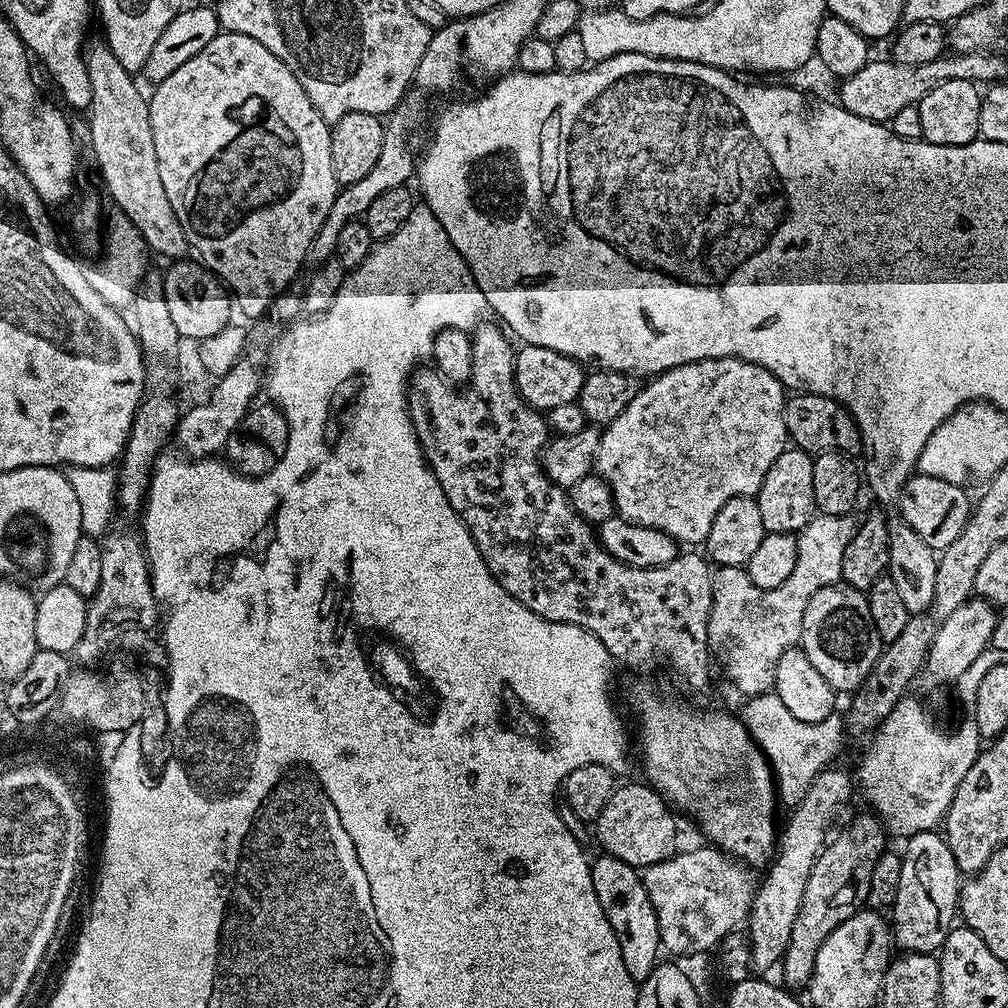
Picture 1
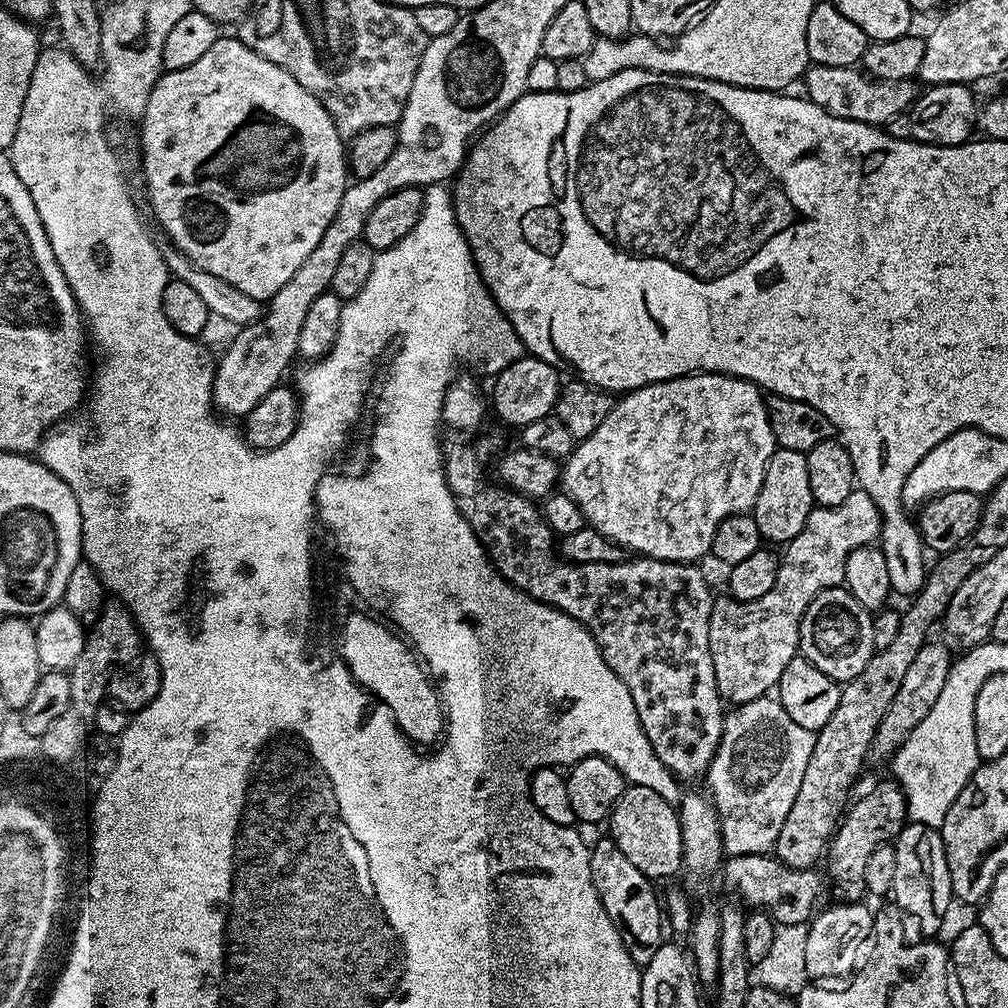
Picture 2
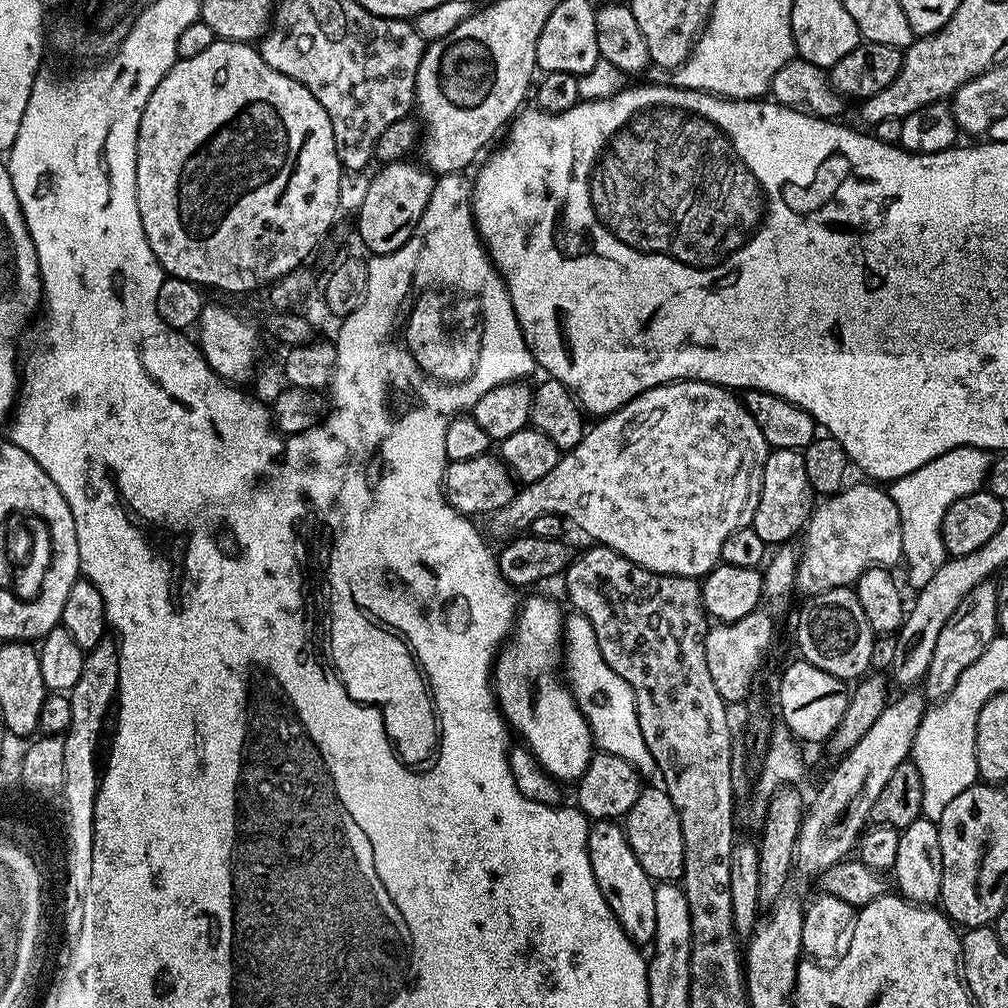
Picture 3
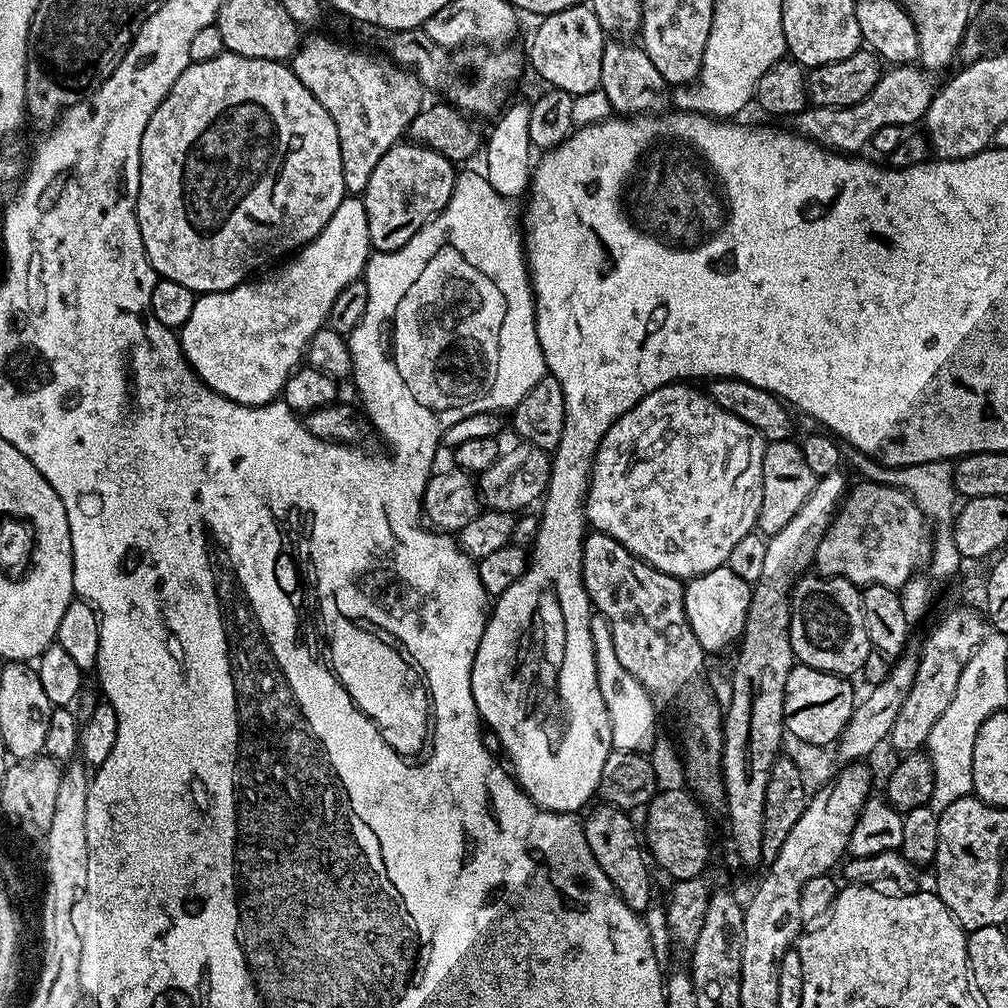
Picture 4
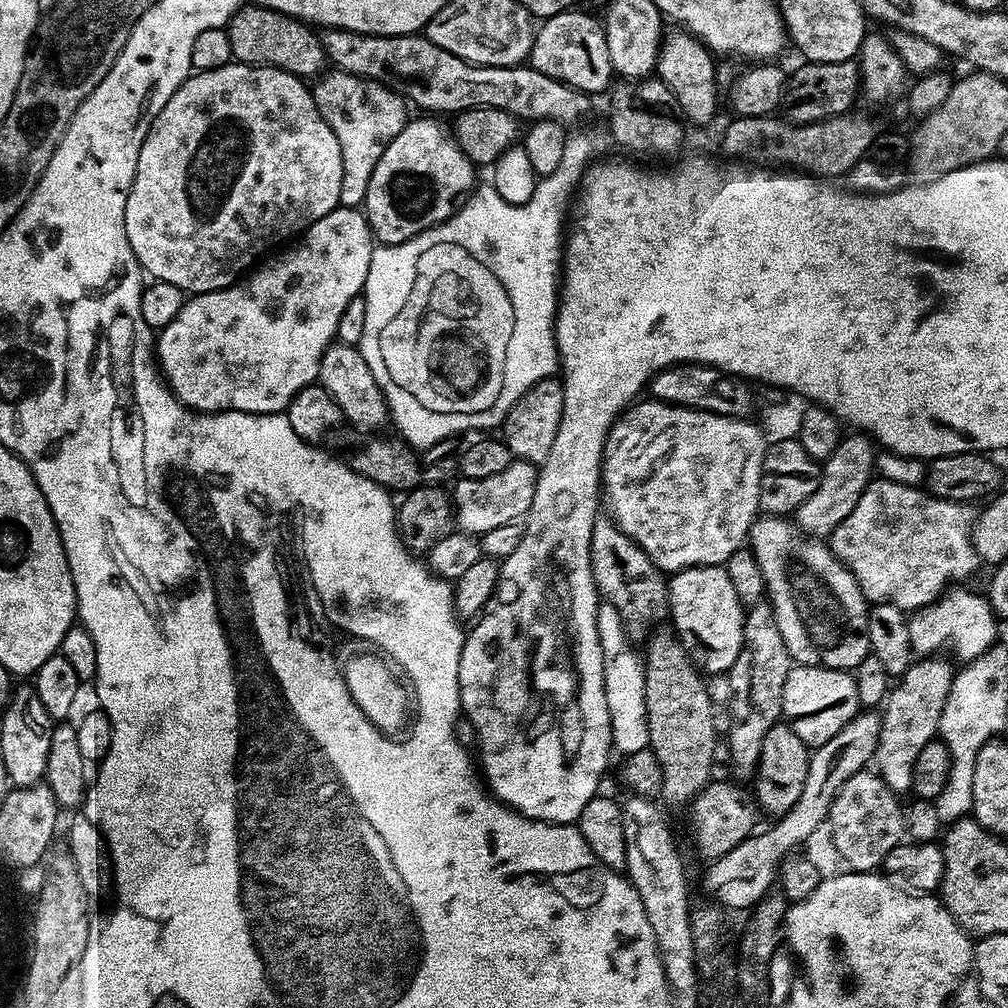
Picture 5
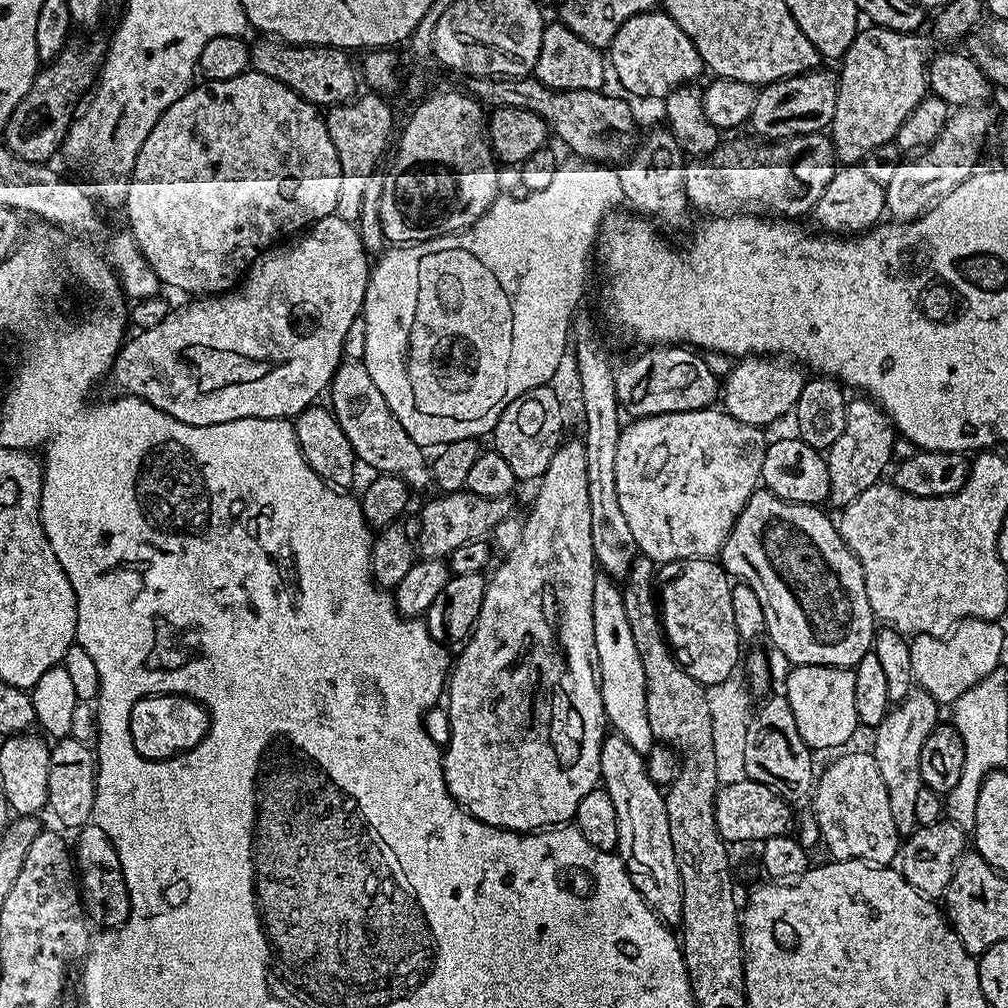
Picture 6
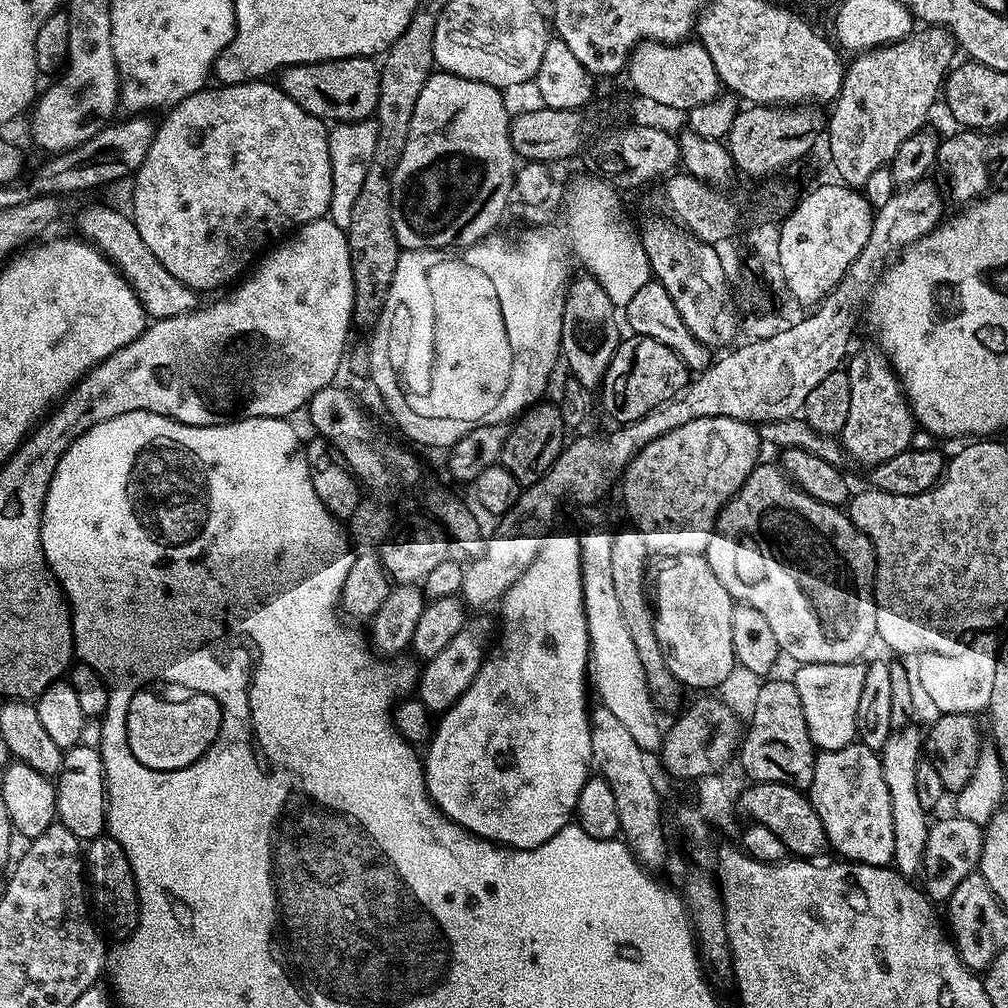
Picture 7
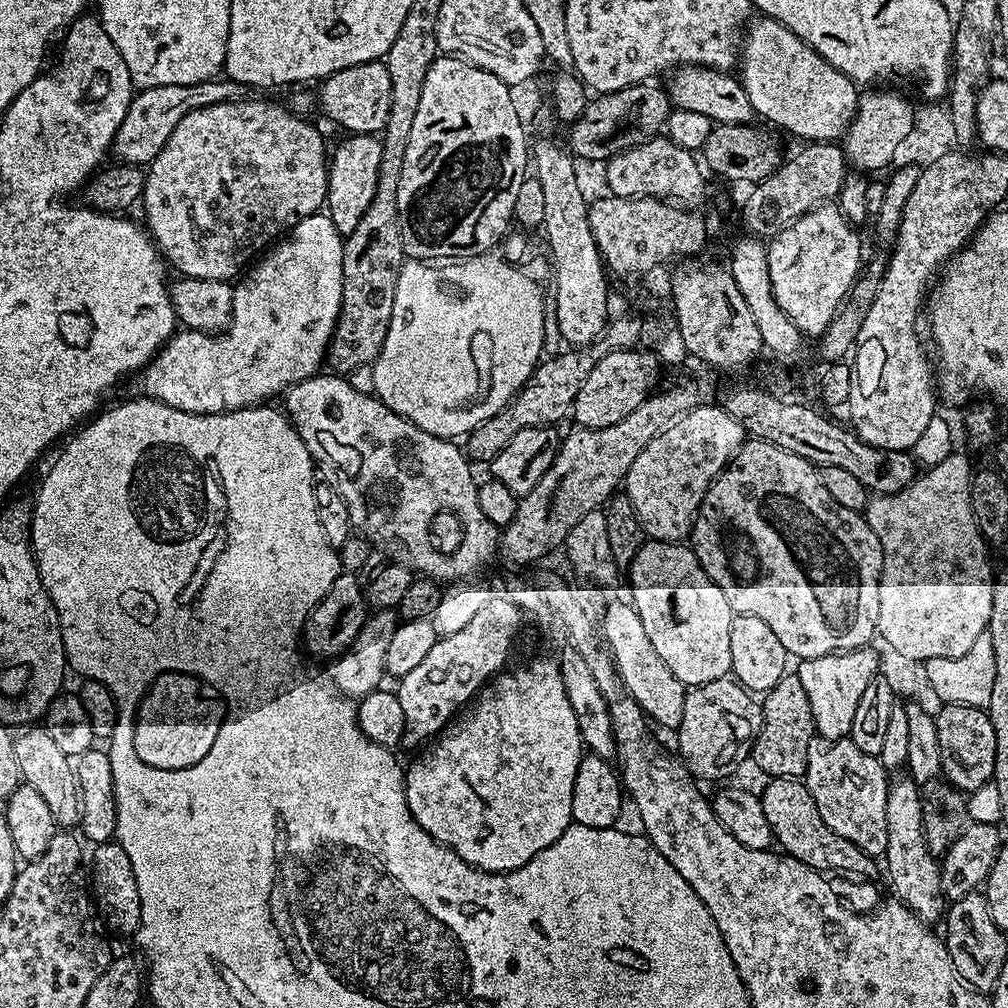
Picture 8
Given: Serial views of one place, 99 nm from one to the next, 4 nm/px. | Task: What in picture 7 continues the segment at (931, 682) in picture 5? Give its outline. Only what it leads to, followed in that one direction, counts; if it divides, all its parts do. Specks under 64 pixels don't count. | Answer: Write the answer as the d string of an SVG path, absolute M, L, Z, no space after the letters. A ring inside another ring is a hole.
M915 726L897 728L884 747L879 749L882 778L886 778L886 790L890 790L890 818L894 818L894 867L901 876L915 877L923 869L926 838L930 827L929 813L918 802L918 766L924 752L925 733Z

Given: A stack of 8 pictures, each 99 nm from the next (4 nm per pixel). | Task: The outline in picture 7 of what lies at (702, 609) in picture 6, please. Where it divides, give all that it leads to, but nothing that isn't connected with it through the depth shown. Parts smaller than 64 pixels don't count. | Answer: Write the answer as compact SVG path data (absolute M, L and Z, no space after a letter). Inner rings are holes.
M702 554L666 556L656 568L654 617L658 642L670 674L685 689L716 690L737 665L730 638L731 594L714 578Z

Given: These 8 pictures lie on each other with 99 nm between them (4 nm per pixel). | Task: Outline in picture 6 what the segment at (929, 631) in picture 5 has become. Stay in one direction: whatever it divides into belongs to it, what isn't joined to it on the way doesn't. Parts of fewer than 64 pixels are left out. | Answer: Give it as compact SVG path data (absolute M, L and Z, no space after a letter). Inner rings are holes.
M962 620L946 637L918 635L909 641L913 681L937 703L953 704L966 690L992 673L1001 663L1004 632L997 621Z

